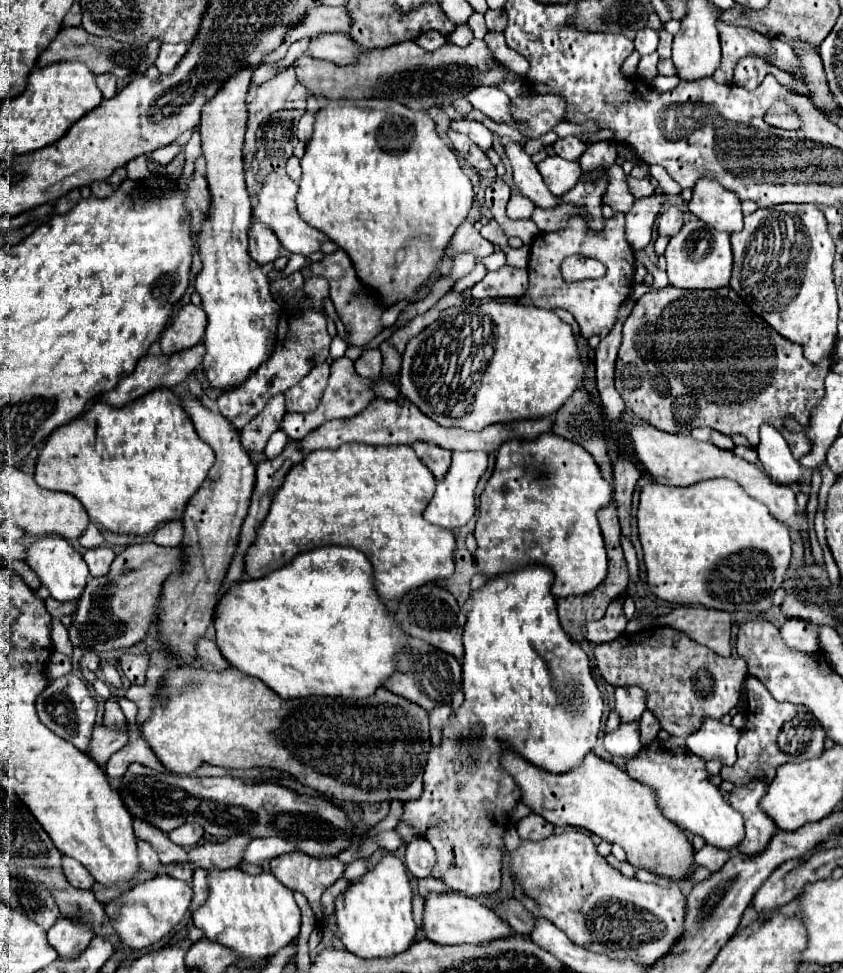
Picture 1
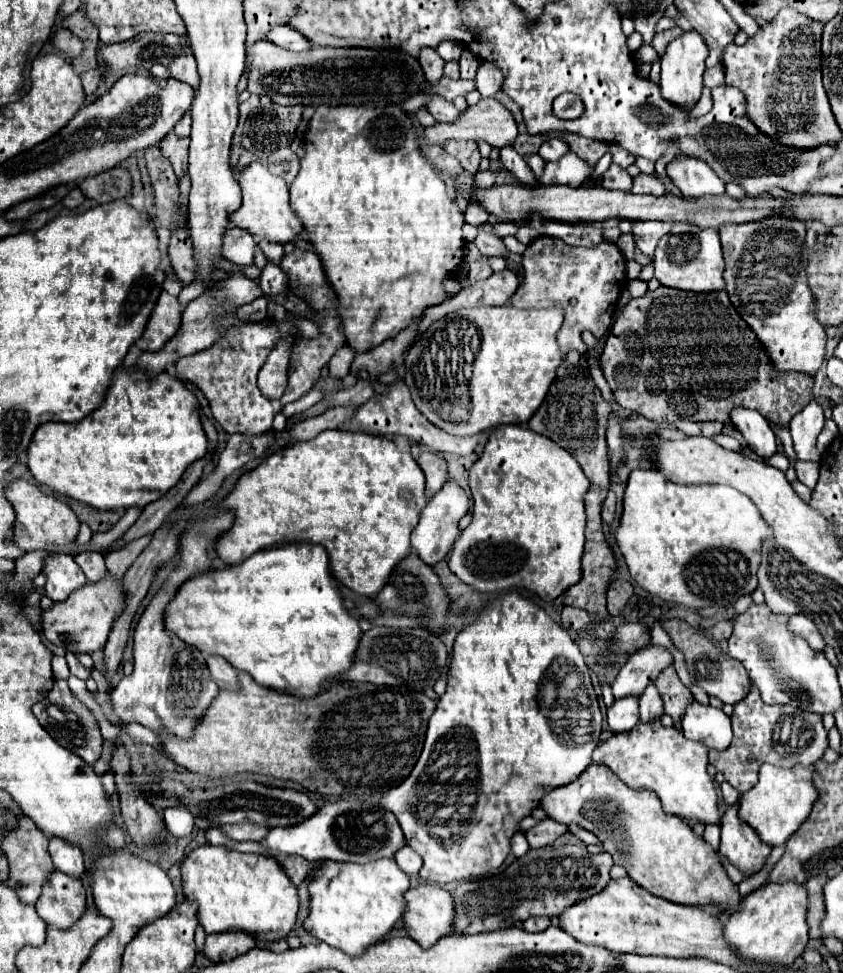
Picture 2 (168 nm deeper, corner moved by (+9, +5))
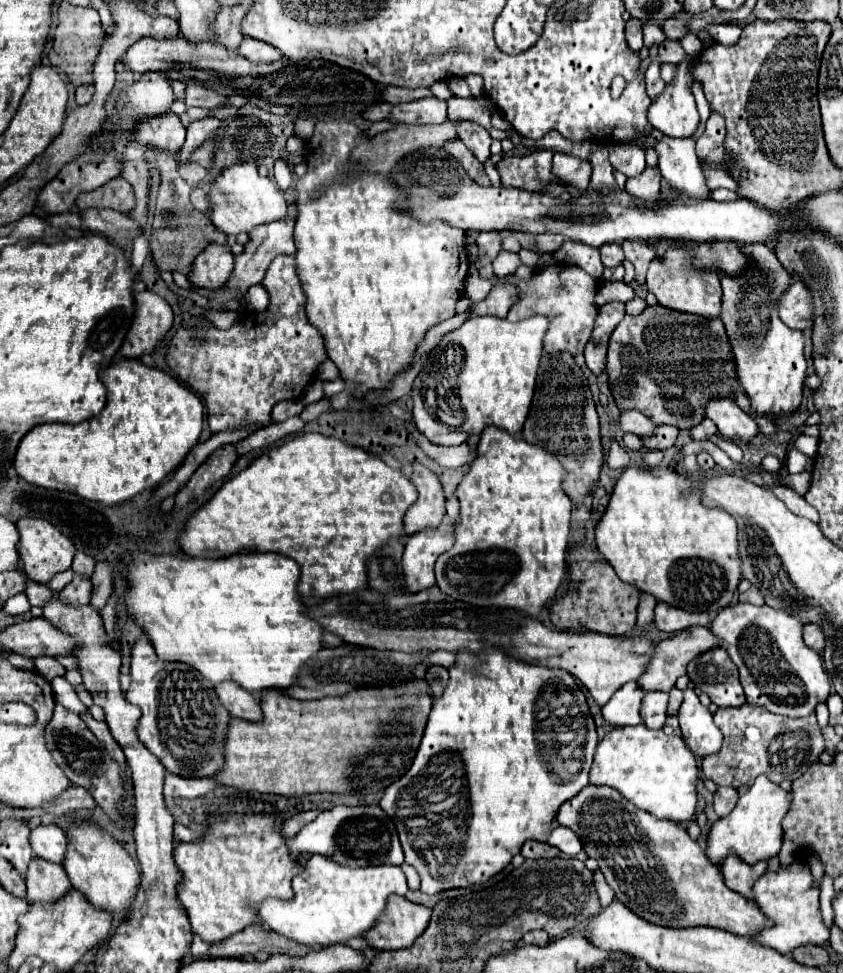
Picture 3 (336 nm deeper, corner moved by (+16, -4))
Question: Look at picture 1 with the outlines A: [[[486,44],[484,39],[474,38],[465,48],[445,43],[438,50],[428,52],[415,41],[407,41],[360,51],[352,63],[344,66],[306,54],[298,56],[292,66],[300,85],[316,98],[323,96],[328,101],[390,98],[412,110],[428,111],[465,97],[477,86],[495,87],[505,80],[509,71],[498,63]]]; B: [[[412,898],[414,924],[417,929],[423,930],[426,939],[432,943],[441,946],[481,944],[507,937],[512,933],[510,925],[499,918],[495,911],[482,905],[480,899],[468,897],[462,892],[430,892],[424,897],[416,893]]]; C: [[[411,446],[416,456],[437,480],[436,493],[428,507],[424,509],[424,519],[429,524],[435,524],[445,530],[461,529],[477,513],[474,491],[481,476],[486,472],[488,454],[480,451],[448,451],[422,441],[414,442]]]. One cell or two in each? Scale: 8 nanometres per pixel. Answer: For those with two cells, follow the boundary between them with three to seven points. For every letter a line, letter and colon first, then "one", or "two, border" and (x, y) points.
A: one
B: two, border (424, 897), (421, 914), (422, 928)
C: two, border (452, 451), (451, 462), (447, 472), (437, 481)

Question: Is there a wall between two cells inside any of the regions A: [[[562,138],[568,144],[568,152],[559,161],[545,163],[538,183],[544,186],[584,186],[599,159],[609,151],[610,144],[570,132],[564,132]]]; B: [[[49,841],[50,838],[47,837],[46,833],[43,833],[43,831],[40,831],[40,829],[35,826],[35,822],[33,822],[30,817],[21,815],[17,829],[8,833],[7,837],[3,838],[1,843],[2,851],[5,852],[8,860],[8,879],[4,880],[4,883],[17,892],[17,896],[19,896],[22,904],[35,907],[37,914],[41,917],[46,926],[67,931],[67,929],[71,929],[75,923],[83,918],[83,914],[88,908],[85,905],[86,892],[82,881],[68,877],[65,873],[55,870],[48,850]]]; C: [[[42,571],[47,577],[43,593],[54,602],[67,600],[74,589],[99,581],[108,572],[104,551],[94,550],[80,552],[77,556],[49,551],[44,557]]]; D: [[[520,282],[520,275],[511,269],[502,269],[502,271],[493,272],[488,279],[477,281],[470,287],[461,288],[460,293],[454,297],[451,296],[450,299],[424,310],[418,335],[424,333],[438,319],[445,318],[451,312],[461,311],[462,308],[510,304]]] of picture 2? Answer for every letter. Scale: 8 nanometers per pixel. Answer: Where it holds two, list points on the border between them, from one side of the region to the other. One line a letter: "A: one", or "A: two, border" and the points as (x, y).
A: two, border (569, 149), (579, 156), (591, 171)
B: two, border (55, 870), (42, 885), (34, 905)
C: two, border (74, 556), (74, 560), (87, 582)
D: one

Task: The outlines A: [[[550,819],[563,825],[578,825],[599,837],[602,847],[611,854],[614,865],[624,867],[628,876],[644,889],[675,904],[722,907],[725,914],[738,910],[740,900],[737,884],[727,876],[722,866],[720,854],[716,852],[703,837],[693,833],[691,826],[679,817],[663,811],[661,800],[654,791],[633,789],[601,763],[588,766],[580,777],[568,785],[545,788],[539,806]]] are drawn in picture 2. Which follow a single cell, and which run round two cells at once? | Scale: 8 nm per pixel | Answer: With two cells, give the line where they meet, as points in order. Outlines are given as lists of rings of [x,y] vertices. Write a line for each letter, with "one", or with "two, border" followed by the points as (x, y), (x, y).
A: one

